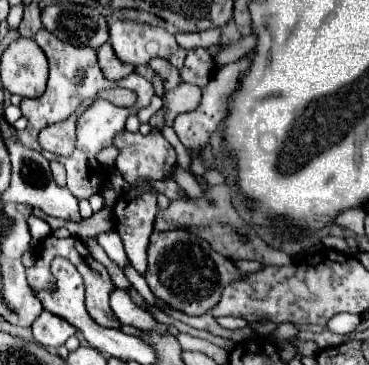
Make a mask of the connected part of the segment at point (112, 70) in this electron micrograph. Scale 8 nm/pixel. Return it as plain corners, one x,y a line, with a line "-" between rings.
108,42
98,48
98,64
100,64
102,74
108,80
122,80
122,78
126,78
128,74
134,72
134,68
130,64
124,64
116,58
116,54
114,54
114,50

